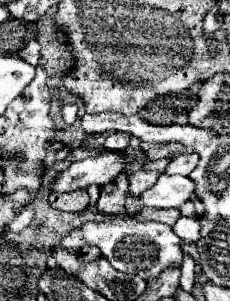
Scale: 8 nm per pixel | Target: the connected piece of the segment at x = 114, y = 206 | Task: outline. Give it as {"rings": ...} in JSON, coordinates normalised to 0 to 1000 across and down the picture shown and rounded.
{"rings":[[[526,571],[500,598],[509,625],[439,625],[422,664],[422,704],[448,718],[543,718],[543,664],[552,664],[552,571]]]}

